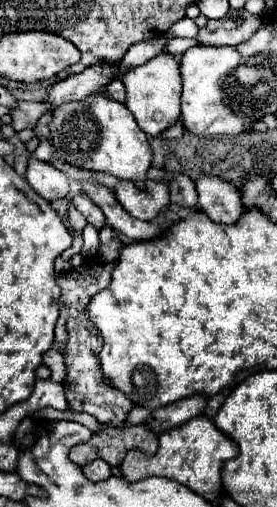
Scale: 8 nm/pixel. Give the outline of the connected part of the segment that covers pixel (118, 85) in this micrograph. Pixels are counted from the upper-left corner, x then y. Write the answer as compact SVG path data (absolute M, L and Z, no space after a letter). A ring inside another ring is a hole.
M114 78L110 84L108 84L108 94L118 100L118 102L126 102L126 88L124 88L124 82L120 78Z

